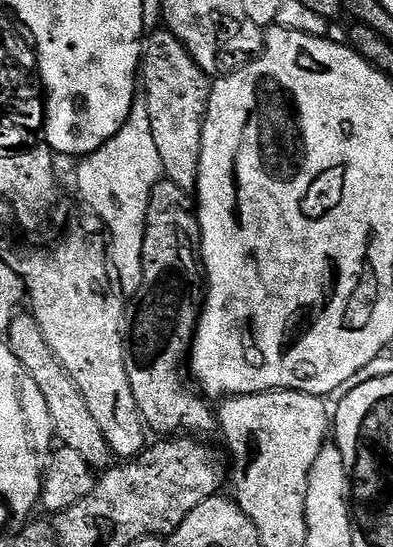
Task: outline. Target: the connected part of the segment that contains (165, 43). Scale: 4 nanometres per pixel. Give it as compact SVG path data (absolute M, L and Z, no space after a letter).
M157 28L146 37L141 47L139 78L143 83L147 112L151 112L155 148L159 148L164 177L186 192L197 189L205 108L209 104L211 89L209 77L206 70L195 64L191 52L187 52L185 45L169 30Z

